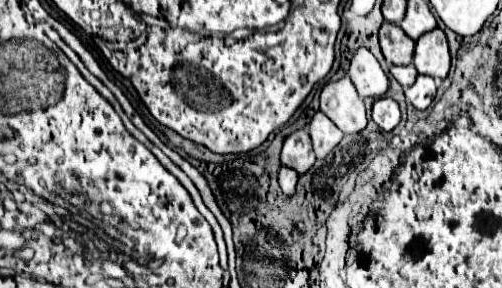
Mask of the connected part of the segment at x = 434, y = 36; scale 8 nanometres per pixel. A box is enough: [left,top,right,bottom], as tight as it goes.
[414,28,450,78]

